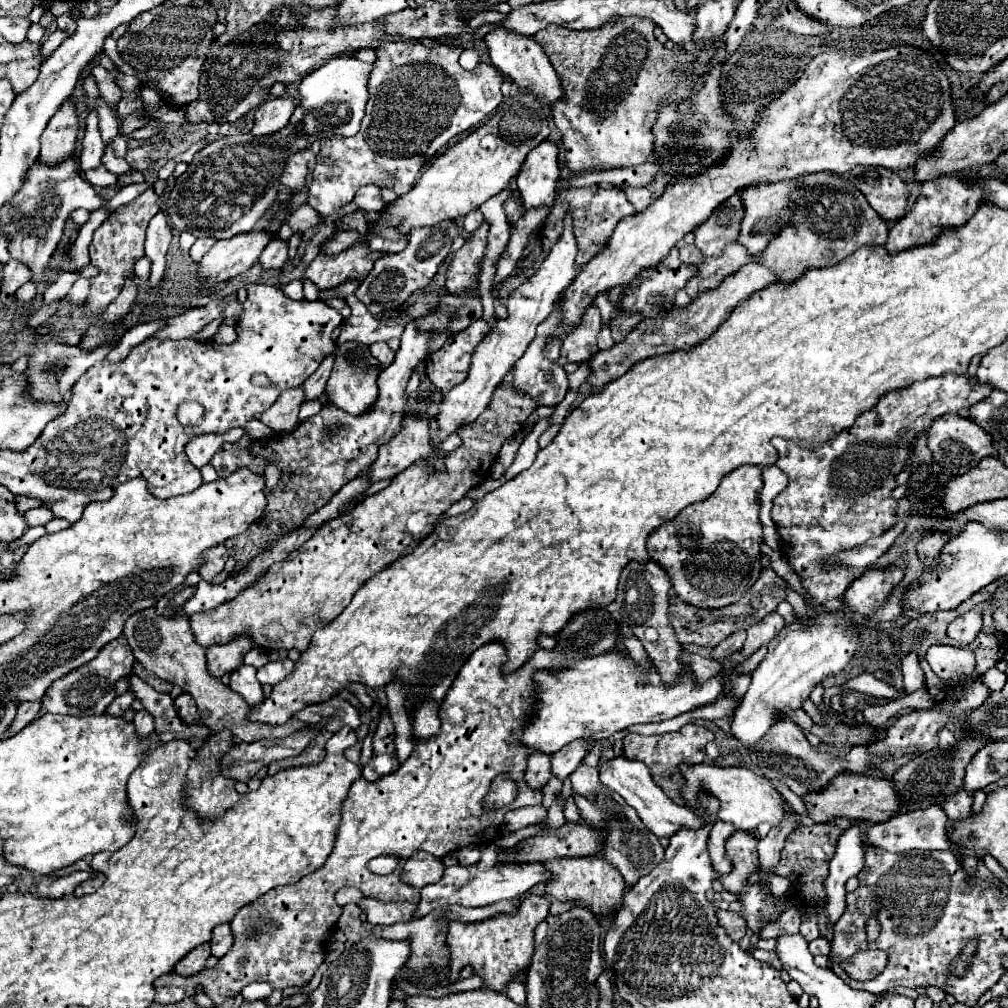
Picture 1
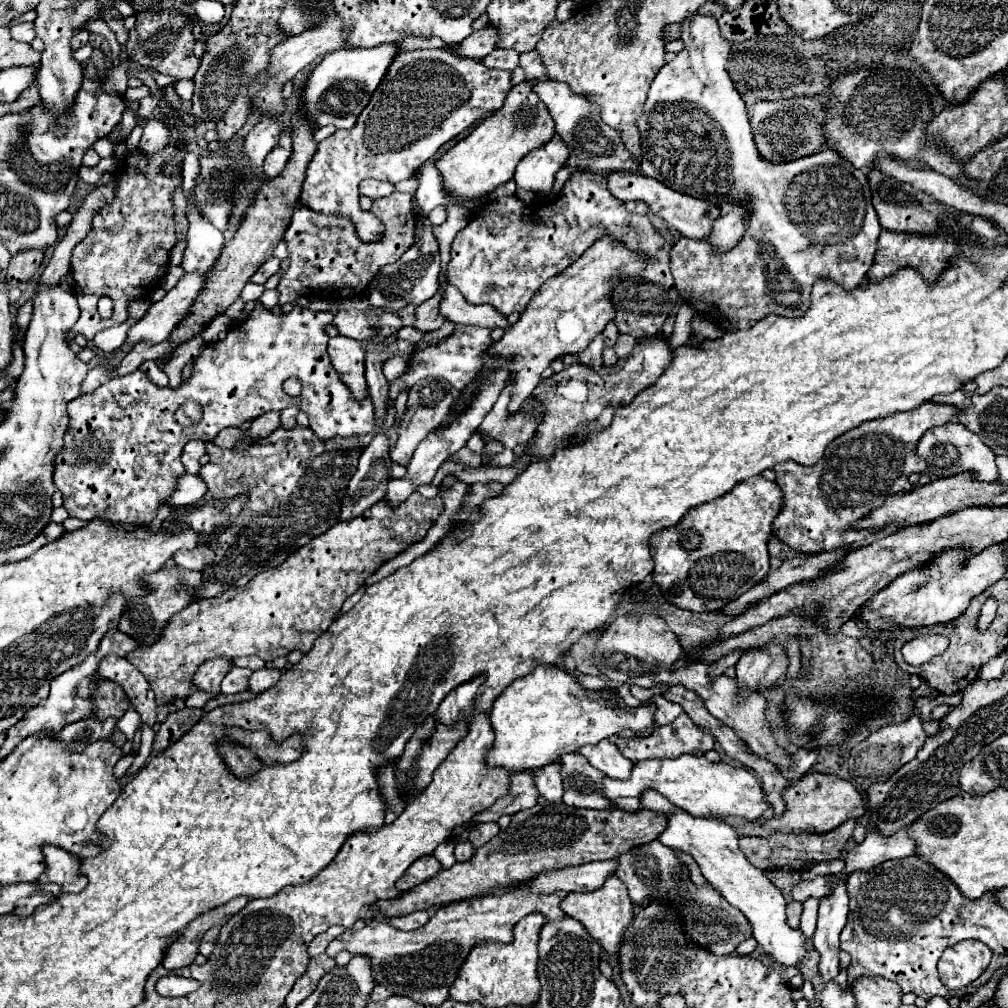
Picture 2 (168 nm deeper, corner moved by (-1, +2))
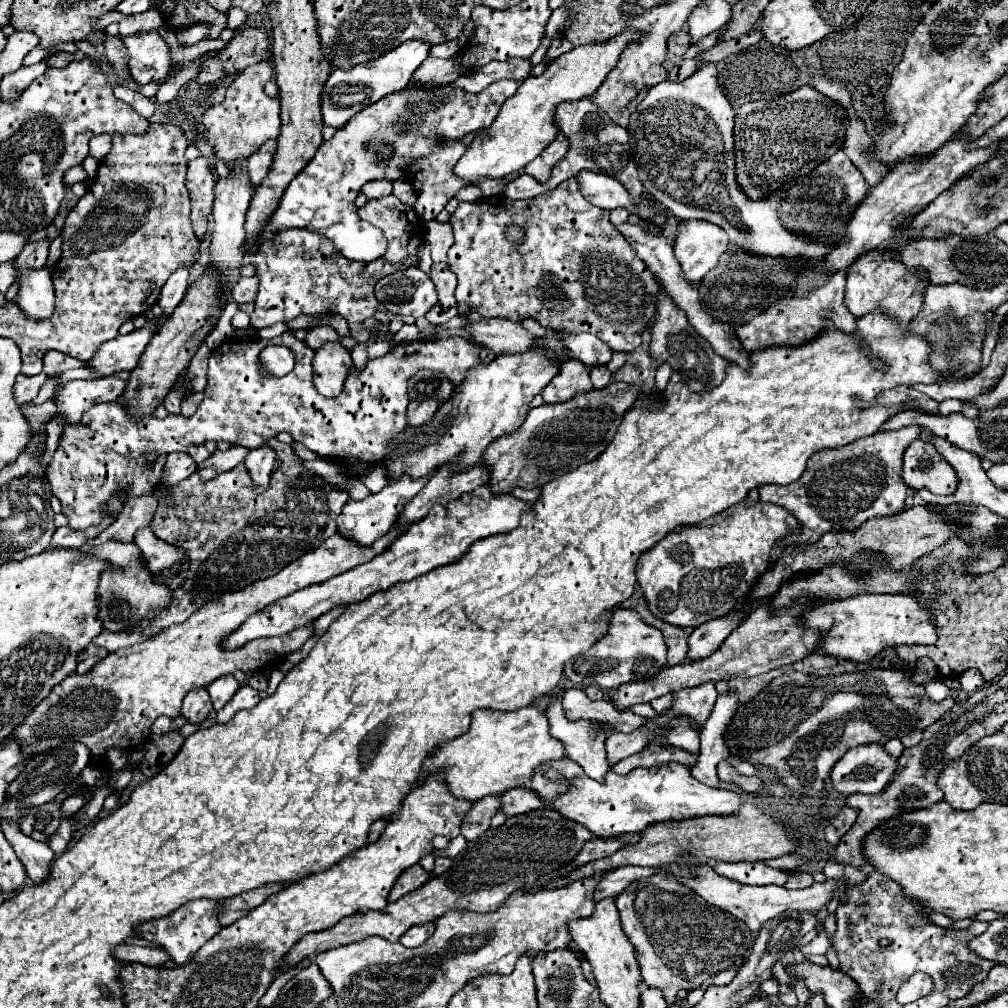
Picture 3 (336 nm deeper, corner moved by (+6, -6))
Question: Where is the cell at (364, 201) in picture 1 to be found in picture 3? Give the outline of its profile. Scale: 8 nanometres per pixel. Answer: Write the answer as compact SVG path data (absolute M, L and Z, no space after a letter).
M373 180L373 182L367 182L361 192L367 198L383 198L383 196L389 196L391 190L393 190L393 182L391 180Z

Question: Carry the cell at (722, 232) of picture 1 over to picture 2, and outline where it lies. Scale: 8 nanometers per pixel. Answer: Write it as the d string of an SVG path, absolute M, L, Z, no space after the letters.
M614 172L614 174L608 176L608 190L618 200L624 200L624 202L628 202L628 200L642 200L642 202L646 202L654 214L658 214L660 218L664 218L682 236L692 238L692 240L706 240L710 236L710 232L712 232L712 224L720 216L720 208L714 202L692 198L688 194L676 192L676 190L664 186L662 182L658 182L654 178L648 178L648 176L642 176L642 174Z

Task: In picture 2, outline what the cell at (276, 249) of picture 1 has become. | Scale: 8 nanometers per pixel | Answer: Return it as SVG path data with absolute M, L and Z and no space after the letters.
M272 256L272 258L268 258L268 260L254 272L254 276L252 276L250 280L252 280L252 282L258 282L258 284L264 284L278 268L280 268L280 260Z

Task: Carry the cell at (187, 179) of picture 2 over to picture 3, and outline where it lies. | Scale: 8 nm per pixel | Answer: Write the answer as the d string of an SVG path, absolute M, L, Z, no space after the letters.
M181 268L177 272L173 272L167 282L163 284L163 290L161 290L161 296L159 296L159 306L165 310L165 312L173 312L175 306L183 300L185 292L187 292L187 276L189 276L189 270L187 268Z

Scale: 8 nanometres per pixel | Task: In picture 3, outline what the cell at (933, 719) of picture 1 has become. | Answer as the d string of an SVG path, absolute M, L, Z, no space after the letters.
M865 744L851 748L831 770L833 788L845 796L879 794L891 780L897 758L891 758L883 746Z

